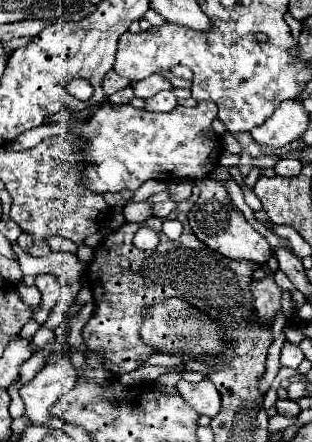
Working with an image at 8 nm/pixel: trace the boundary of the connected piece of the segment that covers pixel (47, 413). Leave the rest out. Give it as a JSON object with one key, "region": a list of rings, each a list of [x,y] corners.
{"region":[[[59,359],[55,365],[45,365],[31,383],[19,389],[25,403],[25,417],[31,425],[47,425],[55,419],[51,407],[77,385],[77,373],[69,359]]]}

